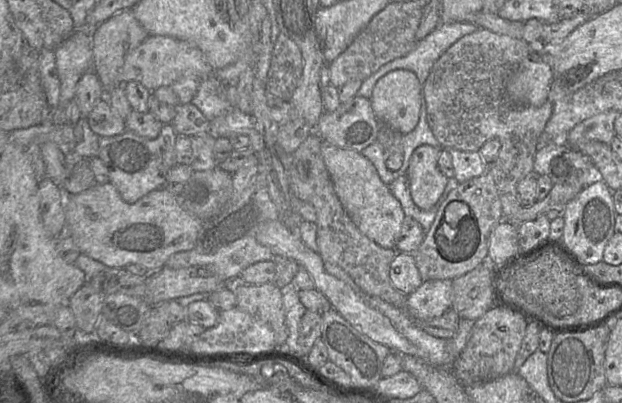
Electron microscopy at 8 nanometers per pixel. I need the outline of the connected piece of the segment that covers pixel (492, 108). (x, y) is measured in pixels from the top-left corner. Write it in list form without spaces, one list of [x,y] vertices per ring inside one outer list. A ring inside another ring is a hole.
[[[479,27],[437,59],[424,84],[427,122],[444,149],[479,151],[490,139],[497,138],[501,142],[499,154],[488,169],[497,186],[504,219],[509,222],[514,222],[515,214],[524,207],[518,197],[518,183],[534,173],[536,152],[551,142],[544,129],[553,103],[538,107],[517,105],[507,95],[511,76],[536,49],[537,46],[523,39]]]

